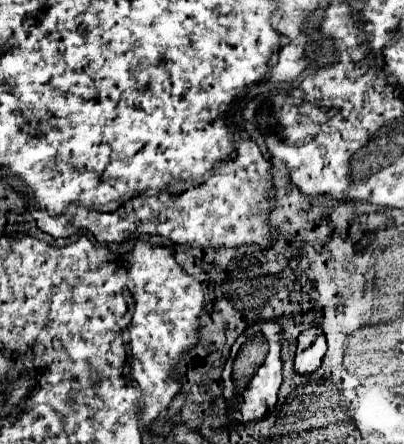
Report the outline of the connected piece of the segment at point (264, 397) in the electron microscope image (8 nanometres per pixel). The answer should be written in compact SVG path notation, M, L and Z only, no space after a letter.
M262 321L258 333L268 343L268 355L260 369L254 373L252 381L242 391L242 425L252 425L264 419L276 407L278 389L282 385L282 361L280 361L280 327Z

